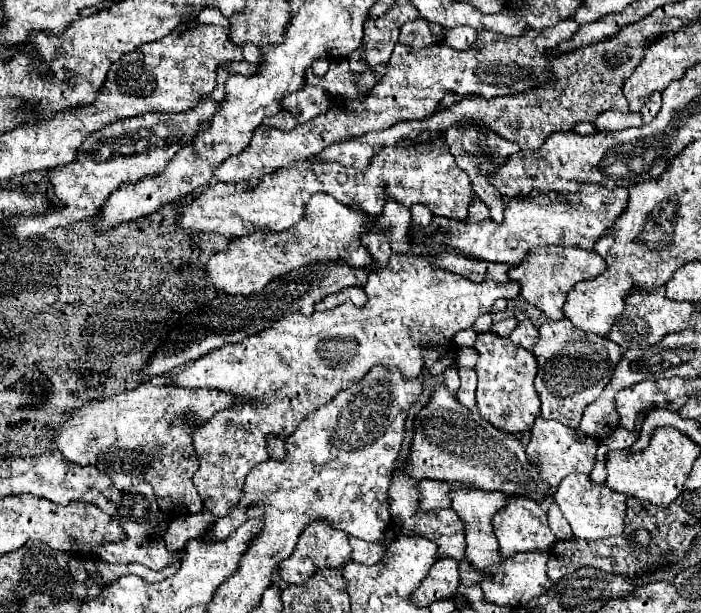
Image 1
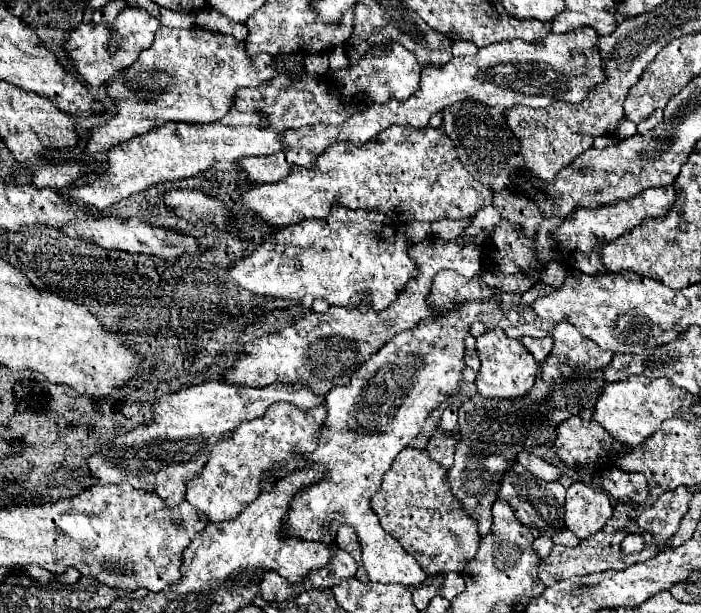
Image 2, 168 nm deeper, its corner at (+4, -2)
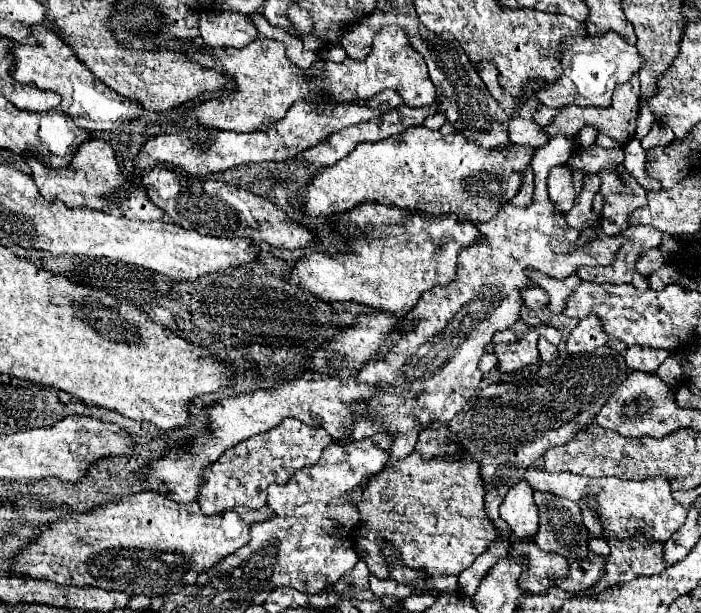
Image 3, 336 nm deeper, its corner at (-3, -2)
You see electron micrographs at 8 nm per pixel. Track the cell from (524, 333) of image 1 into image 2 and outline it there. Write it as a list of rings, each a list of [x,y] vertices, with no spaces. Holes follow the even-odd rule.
[[[520,337],[520,343],[534,355],[534,359],[540,363],[546,359],[546,355],[552,351],[552,337],[546,339],[534,339],[534,337]]]

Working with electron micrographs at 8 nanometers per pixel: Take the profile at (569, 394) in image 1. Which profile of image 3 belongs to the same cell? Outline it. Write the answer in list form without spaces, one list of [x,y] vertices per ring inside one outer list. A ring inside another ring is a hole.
[[[587,315],[585,319],[579,321],[579,325],[571,331],[569,339],[567,339],[567,351],[569,355],[577,355],[581,351],[593,351],[597,347],[615,347],[619,353],[623,353],[627,349],[625,343],[611,339],[605,331],[603,331],[603,323],[597,315]]]

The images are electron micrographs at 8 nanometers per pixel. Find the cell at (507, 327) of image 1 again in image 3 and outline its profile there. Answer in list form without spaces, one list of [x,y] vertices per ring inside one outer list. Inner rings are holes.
[[[541,325],[537,331],[541,331],[541,335],[543,335],[547,341],[551,341],[555,347],[561,345],[561,331],[559,331],[559,329],[547,325]]]

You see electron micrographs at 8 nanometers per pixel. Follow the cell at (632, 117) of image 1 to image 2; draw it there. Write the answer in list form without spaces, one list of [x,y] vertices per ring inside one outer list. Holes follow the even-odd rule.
[[[624,119],[624,121],[618,125],[618,129],[616,129],[616,133],[614,133],[614,139],[624,139],[624,137],[632,137],[632,135],[636,135],[636,125],[630,123],[628,119]]]

